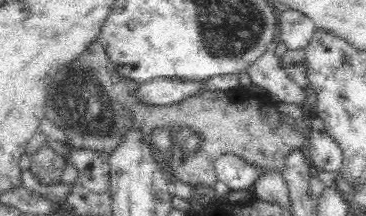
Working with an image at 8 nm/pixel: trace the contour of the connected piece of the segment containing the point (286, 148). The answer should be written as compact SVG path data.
M93 39L75 60L61 66L53 74L49 86L46 86L44 115L63 130L67 144L108 153L115 148L133 121L139 123L149 144L150 132L155 127L169 127L171 130L193 127L205 135L205 144L193 153L182 152L173 146L171 160L171 169L177 180L190 185L213 186L218 180L215 161L225 153L239 155L258 168L281 171L287 156L294 150L300 150L305 142L305 127L281 118L269 98L250 94L241 86L229 91L204 90L171 106L157 106L143 101L137 95L139 86L135 80L125 78L117 71L101 41Z

